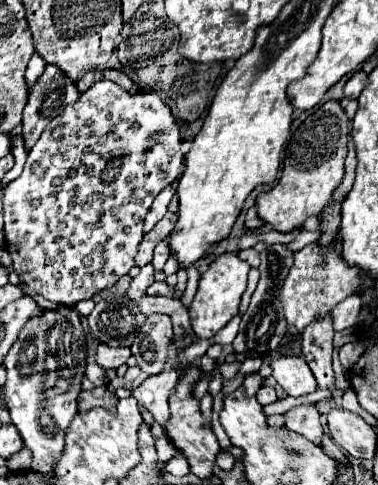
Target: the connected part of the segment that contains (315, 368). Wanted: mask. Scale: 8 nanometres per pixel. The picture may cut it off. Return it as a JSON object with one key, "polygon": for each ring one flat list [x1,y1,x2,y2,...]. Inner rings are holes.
{"polygon":[[331,314,311,322,303,330,301,338,301,356,309,364,317,384,321,390,335,392,335,374,331,368,331,352,333,352,333,326]]}

